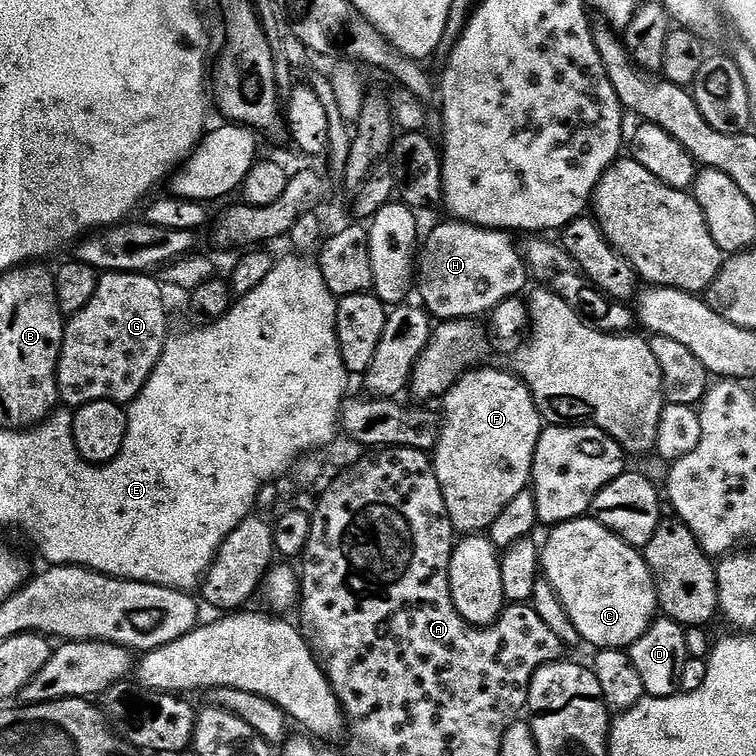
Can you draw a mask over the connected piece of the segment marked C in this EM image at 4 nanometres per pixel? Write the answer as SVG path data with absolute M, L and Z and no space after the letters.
M591 518L568 520L565 524L555 525L549 532L552 533L545 538L544 544L542 540L542 547L540 548L540 567L543 575L552 583L554 590L558 594L558 598L562 602L562 606L566 606L566 614L570 614L570 622L574 622L574 630L578 630L581 641L583 641L585 645L587 643L593 644L593 649L596 650L606 648L631 649L632 644L638 642L638 638L642 638L642 634L646 634L646 630L658 616L656 584L652 580L652 572L648 569L648 564L644 561L643 555L641 555L637 549L630 547L626 542L622 542L622 538L618 538L613 532L606 530L606 526L602 526L597 520Z

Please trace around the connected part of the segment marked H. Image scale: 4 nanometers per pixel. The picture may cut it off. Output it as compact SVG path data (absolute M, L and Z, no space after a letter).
M445 221L431 230L425 242L423 239L418 252L414 284L416 294L419 294L419 301L425 311L433 319L440 322L473 319L479 317L478 314L493 311L503 301L517 297L530 277L525 266L523 253L512 242L513 237L501 229L480 228L464 221Z

